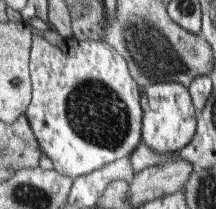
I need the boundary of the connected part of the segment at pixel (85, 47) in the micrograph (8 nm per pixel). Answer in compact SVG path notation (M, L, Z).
M35 32L30 51L32 100L26 109L30 128L40 150L67 177L82 177L130 156L142 142L143 110L139 104L141 87L133 79L125 58L103 40L81 40L75 37L52 43L46 35Z

